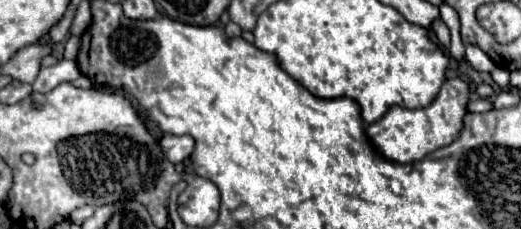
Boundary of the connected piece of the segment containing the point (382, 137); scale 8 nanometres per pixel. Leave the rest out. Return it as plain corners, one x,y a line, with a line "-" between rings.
461,78
447,80
437,98
427,108
409,110
403,106
393,106
389,112
367,126
367,136
373,142
373,146
389,160
407,164
415,160
423,160
427,154
449,146
463,128
463,116
467,114
467,102
469,102
469,84

